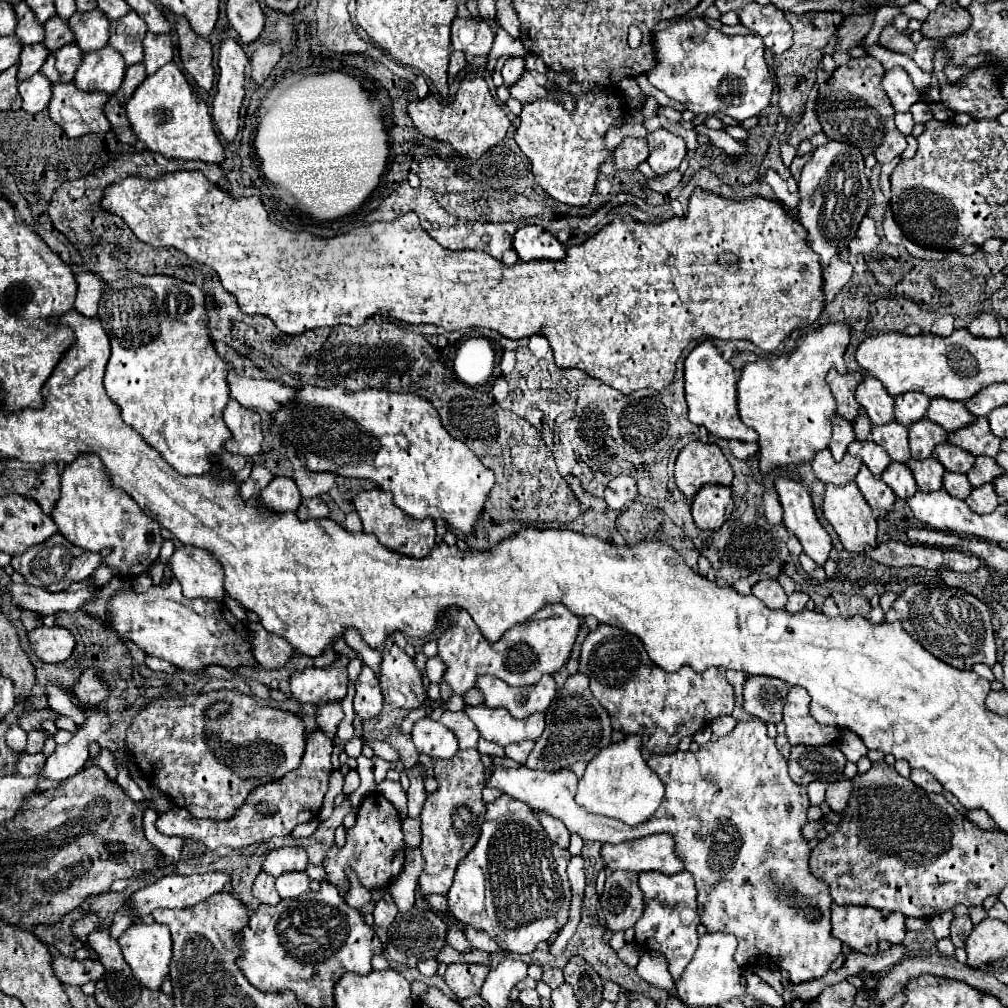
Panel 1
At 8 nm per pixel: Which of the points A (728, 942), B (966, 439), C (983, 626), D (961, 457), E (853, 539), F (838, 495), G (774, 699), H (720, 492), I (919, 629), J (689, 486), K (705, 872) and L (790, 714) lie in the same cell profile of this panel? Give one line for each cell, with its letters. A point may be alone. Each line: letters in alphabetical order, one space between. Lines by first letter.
A
B
C I
D
E F
G
H
J
K
L

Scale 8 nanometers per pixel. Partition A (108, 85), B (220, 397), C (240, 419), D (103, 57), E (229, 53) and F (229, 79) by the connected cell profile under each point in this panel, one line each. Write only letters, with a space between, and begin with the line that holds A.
A D
B
C
E F

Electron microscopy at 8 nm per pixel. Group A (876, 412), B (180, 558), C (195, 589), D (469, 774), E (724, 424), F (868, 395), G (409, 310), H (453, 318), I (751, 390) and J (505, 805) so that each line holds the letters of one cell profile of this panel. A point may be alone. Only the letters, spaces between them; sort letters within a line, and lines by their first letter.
A F
B C
D
E
G H
I
J

